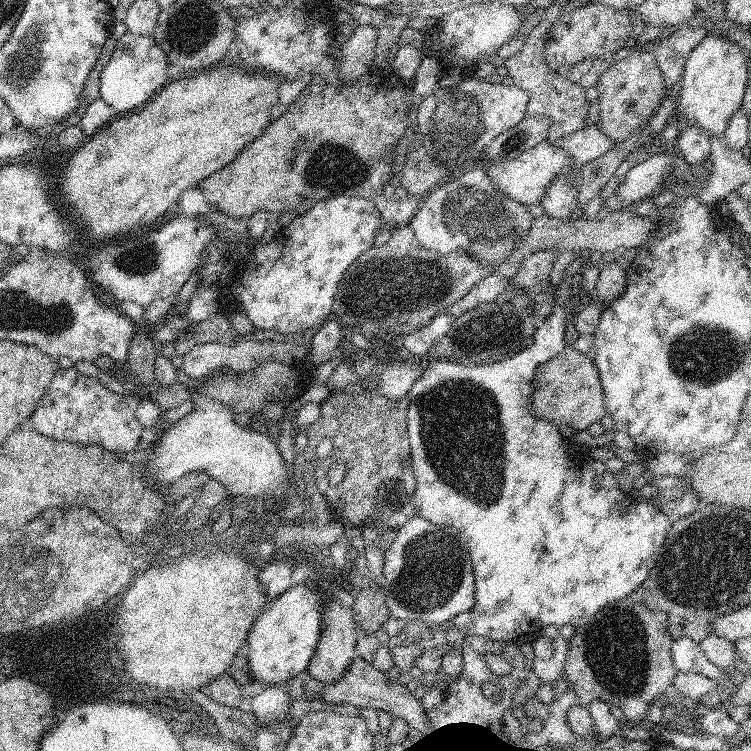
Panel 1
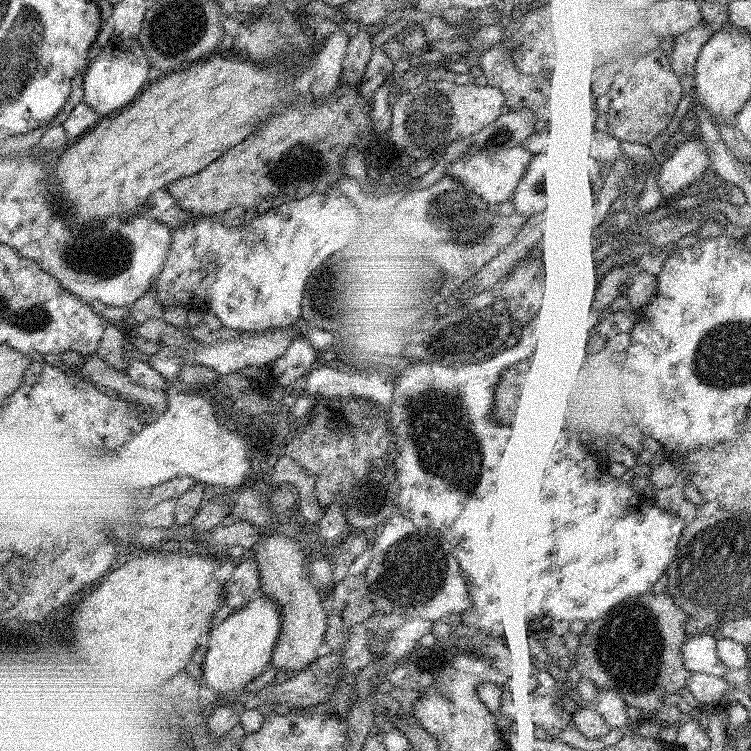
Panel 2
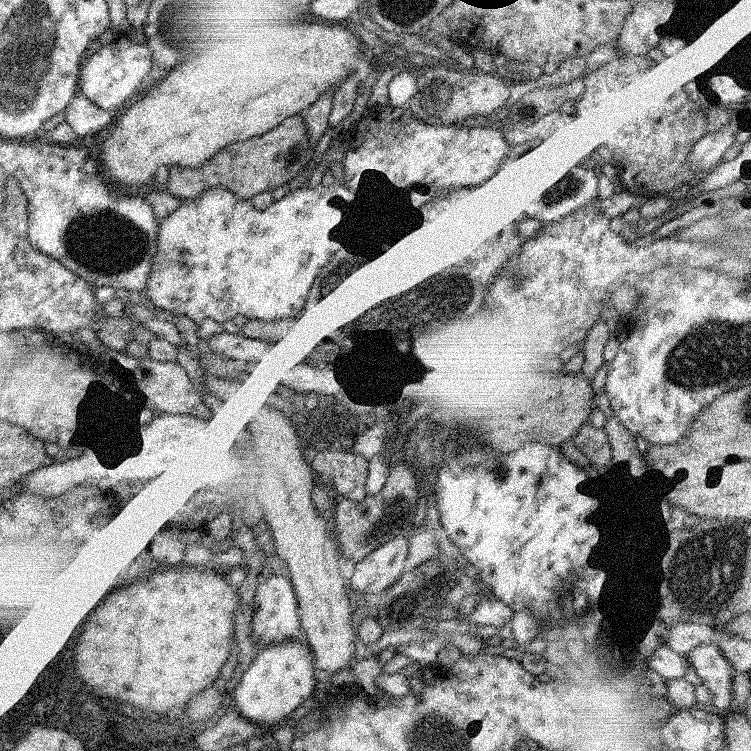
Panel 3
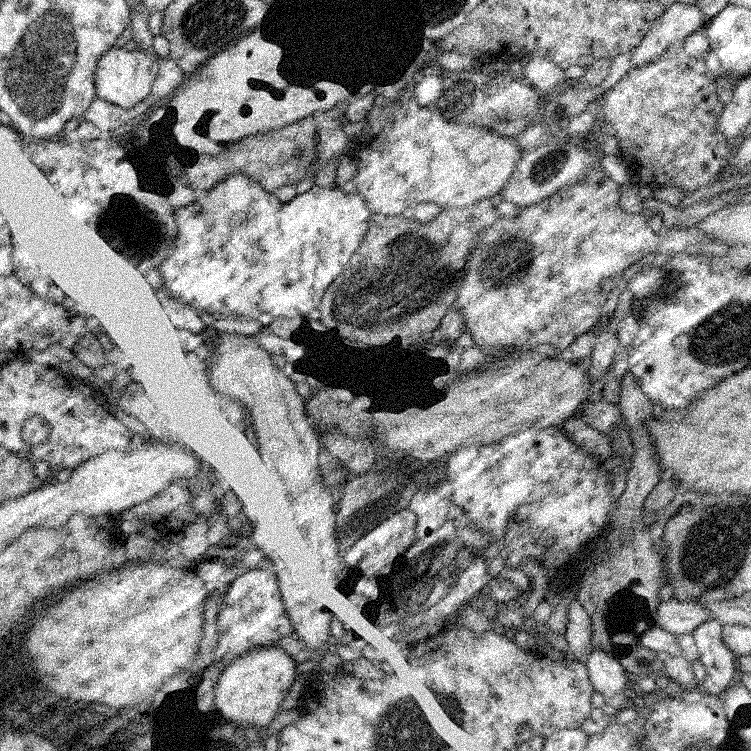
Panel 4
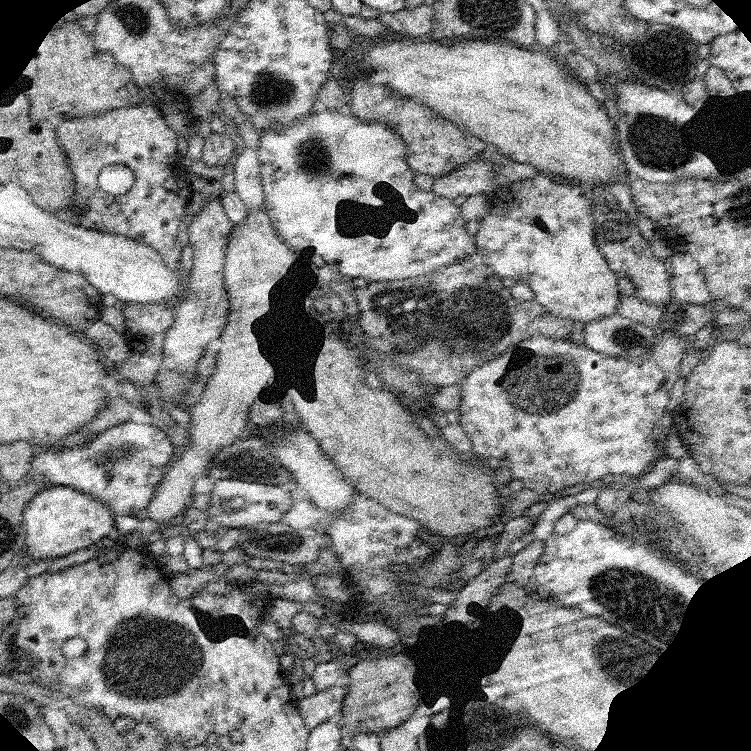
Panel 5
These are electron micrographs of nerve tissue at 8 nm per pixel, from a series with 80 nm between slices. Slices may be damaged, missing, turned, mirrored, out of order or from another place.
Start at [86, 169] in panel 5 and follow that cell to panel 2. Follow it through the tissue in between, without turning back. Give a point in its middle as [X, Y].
[54, 410]

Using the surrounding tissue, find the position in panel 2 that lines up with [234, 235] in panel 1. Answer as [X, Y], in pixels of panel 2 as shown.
[204, 234]

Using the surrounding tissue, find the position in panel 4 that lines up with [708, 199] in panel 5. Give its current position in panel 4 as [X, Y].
[505, 4]

